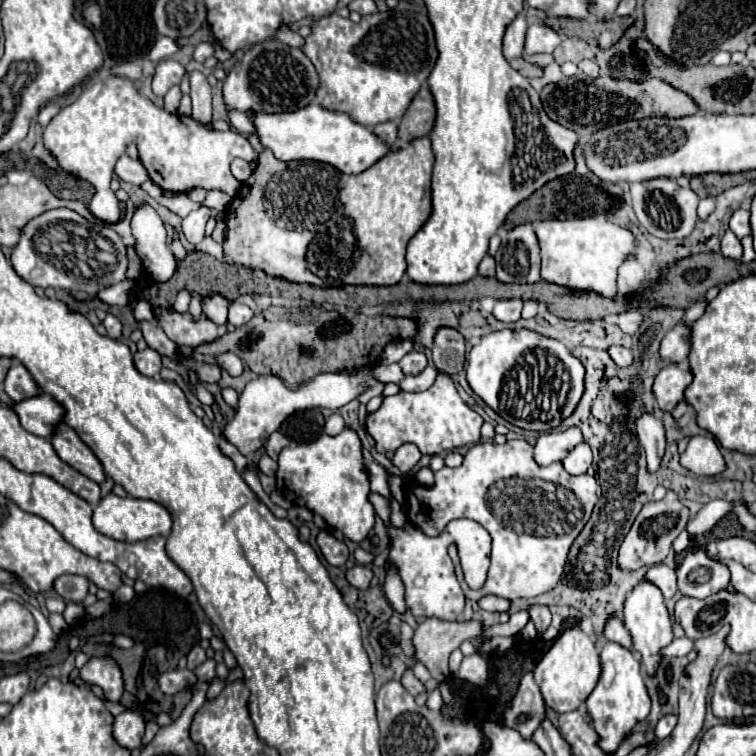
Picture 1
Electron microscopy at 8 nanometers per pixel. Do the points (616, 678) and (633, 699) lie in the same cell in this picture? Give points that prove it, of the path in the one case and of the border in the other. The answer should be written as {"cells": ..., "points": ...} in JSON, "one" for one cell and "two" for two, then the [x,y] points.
{"cells":"one","points":[[632,682]]}

